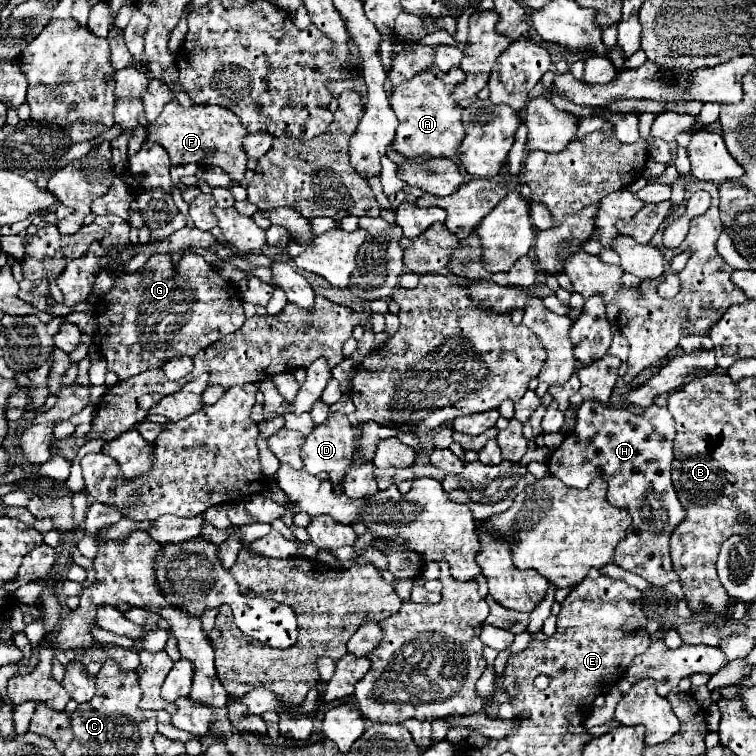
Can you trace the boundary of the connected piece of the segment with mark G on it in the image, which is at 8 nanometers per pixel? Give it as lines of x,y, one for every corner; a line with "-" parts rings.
168,253
155,254
138,272
116,278
108,294
100,298
96,318
98,330
94,332
94,342
108,362
108,370
116,372
120,378
132,378
144,370
162,368
172,358
194,358
200,350
208,348
222,336
242,328
246,320
240,294
236,294
234,286
230,286
202,256
186,254
174,262

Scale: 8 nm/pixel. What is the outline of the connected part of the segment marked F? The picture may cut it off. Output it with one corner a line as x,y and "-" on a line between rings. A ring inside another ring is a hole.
170,100
160,116
148,122
146,140
160,144
168,156
172,166
182,164
204,164
204,166
218,166
222,168
232,182
242,182
246,172
246,154
242,150
242,138
246,136
246,128
230,110
222,110
216,114
216,106
208,108
180,108
180,104

